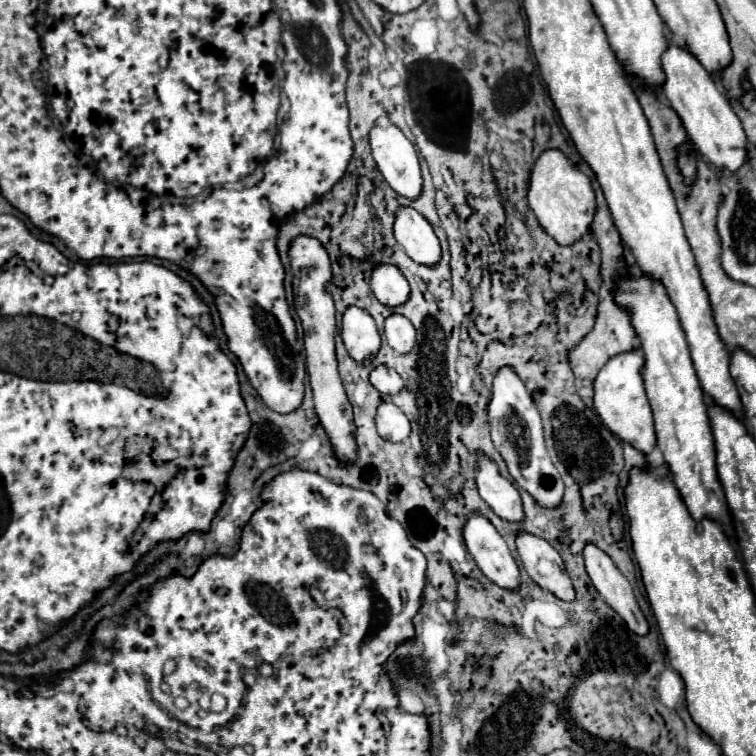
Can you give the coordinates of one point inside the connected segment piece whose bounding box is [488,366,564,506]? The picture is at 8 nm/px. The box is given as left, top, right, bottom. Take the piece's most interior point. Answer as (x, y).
(515, 425)

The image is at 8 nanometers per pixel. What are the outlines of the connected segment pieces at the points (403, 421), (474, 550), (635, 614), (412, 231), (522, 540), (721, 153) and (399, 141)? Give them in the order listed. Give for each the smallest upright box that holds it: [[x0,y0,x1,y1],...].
[[376,400,410,442],[462,512,518,588],[582,542,648,634],[394,206,440,264],[516,530,574,600],[660,44,748,170],[370,124,422,198]]

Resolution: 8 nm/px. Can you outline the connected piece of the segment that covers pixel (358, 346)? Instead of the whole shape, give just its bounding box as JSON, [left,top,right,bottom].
[342,306,380,364]

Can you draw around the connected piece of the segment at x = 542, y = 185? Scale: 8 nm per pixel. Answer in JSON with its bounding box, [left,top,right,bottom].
[528,150,596,246]

